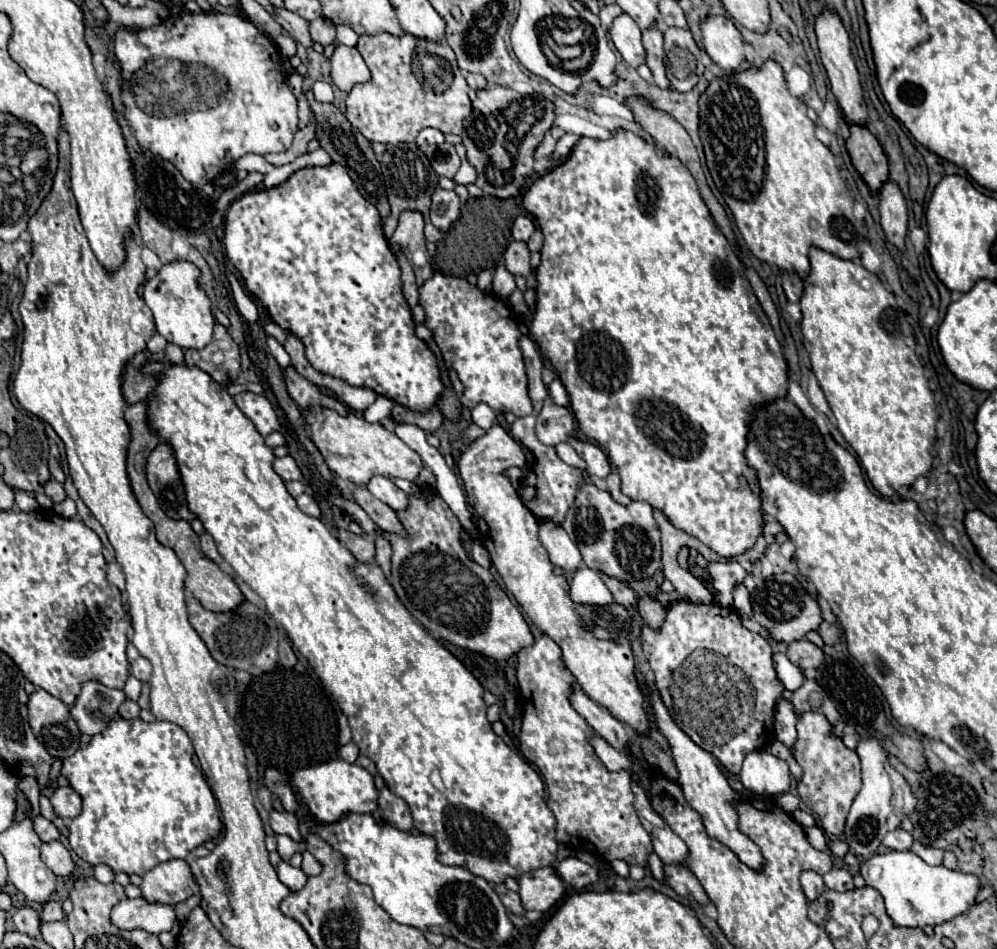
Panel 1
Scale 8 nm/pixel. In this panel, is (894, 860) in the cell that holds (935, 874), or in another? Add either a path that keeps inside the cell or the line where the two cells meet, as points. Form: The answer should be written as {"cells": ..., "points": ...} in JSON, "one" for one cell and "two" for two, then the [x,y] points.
{"cells":"one","points":[[914,874]]}

